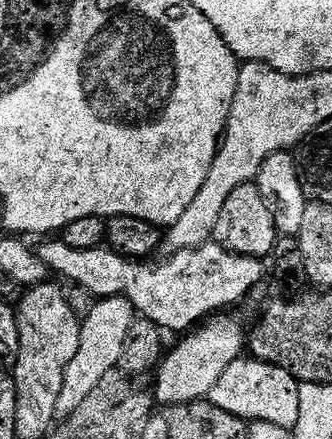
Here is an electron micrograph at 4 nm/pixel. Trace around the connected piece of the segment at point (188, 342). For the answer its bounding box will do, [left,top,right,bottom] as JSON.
[154,314,246,405]

